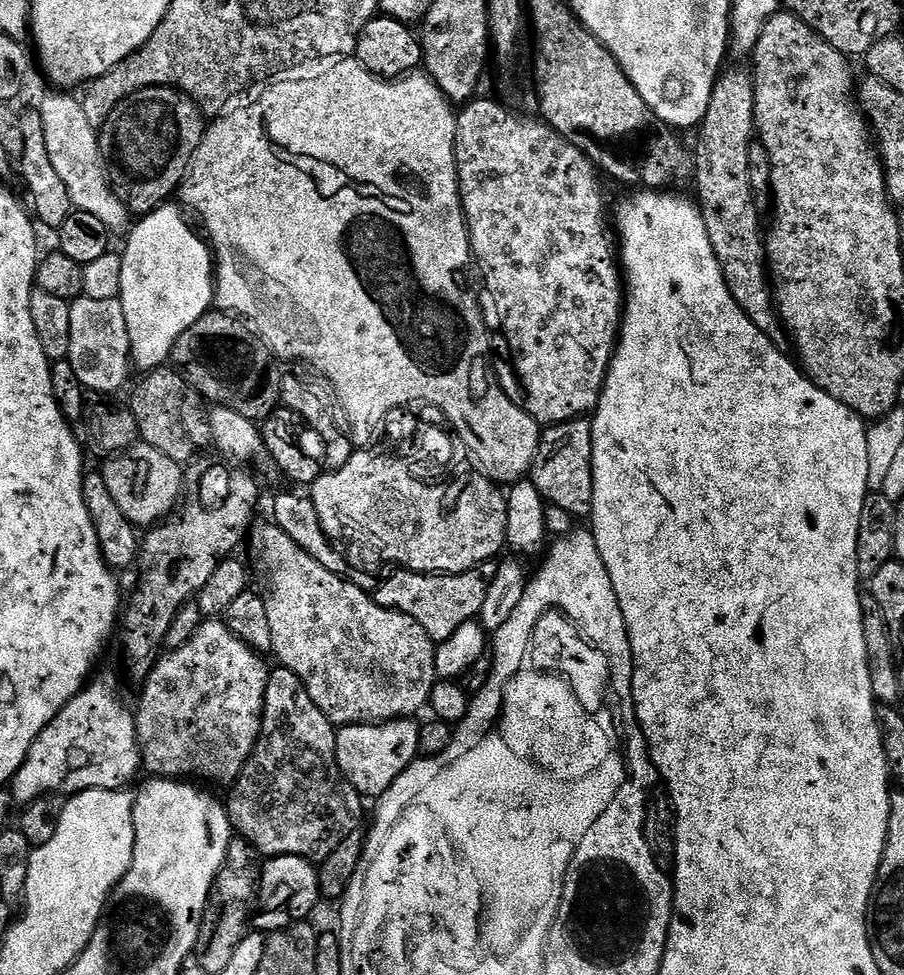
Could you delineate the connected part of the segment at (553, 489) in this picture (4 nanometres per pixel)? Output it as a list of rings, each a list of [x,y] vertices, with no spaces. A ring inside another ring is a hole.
[[[588,418],[549,424],[540,433],[540,445],[532,463],[530,479],[540,496],[549,505],[561,508],[572,516],[591,517],[594,502],[592,477],[592,421]]]

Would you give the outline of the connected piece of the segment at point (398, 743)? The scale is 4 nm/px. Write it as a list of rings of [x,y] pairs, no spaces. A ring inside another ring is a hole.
[[[415,719],[384,724],[345,724],[336,728],[336,765],[361,797],[379,798],[420,756],[420,724]]]

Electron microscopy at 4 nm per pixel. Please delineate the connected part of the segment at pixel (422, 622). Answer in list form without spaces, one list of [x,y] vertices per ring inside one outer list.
[[[489,562],[471,568],[469,572],[450,572],[447,574],[429,574],[396,570],[393,576],[381,579],[374,589],[374,599],[378,606],[406,614],[426,630],[434,642],[450,638],[458,626],[473,623],[479,617],[487,588],[495,576],[497,565]]]

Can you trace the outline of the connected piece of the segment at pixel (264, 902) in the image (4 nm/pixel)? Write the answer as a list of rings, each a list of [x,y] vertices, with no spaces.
[[[274,856],[274,857],[271,857],[271,859],[269,859],[267,861],[267,863],[265,863],[263,865],[263,868],[262,868],[262,871],[260,874],[260,887],[258,889],[258,903],[255,905],[255,908],[254,908],[255,927],[257,929],[259,929],[259,931],[261,933],[264,933],[264,934],[271,934],[271,933],[278,932],[278,931],[281,931],[286,928],[290,928],[290,927],[292,927],[293,924],[295,924],[297,922],[307,921],[309,919],[308,915],[310,915],[311,912],[315,910],[316,903],[318,903],[318,902],[321,903],[321,900],[322,900],[322,897],[321,897],[320,890],[319,890],[318,868],[317,868],[317,865],[315,863],[313,863],[313,861],[304,860],[300,856]]]

